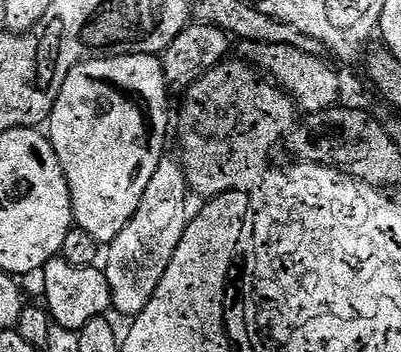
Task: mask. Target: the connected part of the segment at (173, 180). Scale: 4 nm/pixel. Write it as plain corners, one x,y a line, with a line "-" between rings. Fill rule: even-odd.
163,159
156,167
156,175
152,175
152,179
148,179
148,187
144,187
144,195
130,222
116,235
116,239
112,239
105,246
106,253
110,258
107,259
106,265
104,264
104,272
110,288
110,299
115,310
117,308
123,309
124,312
130,313
129,315
137,315
150,301
150,296
158,286
167,263
170,261
170,256
174,254
174,248
178,246
182,232
186,229
188,220
186,193
188,194
188,186
181,164
177,160

